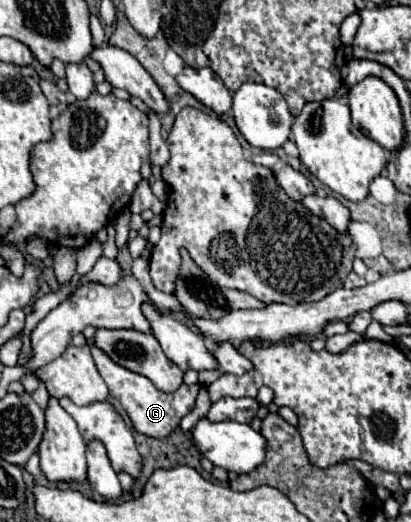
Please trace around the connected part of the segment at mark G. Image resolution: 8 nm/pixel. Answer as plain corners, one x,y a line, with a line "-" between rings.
89,344
91,348
91,354
93,354
93,360
95,360
95,366
99,370
99,374
103,376
111,396
115,396
119,400
119,404
123,406
123,410
129,414
133,426
137,428
137,432
141,434
147,434
147,436
155,436
155,438
163,438
167,434
171,434
175,430
175,426
179,426
181,418
187,416
193,406
195,406
195,398
197,398
197,392
199,392
199,384
193,384
193,386
187,386
187,384
181,384
179,390
167,394
167,392
161,392
157,390
149,378
141,376
141,374
135,374
131,370
125,370
123,366
117,366
117,362
113,362
101,348
97,348
95,344

